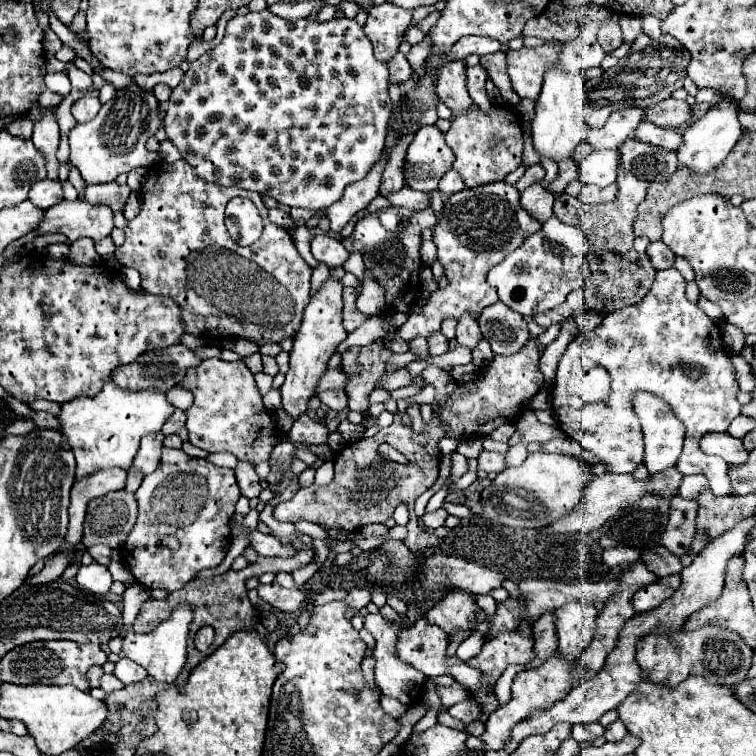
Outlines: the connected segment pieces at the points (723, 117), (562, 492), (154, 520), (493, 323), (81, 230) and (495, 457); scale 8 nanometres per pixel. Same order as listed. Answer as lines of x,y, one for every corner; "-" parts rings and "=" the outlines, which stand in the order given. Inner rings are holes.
723,98
719,104
711,106
703,118
691,122
689,128
685,128
685,132
683,132
683,138
685,138
683,148
679,148
679,152
677,152
679,164
687,166
699,174
707,174
709,170
719,166
727,158
727,154
731,152
731,148
735,146
739,136
743,134
743,128
739,124
737,116
739,116
739,104
=
545,452
529,454
521,466
499,472
491,486
483,490
481,502
485,510
481,518
513,528
543,530
579,506
593,476
595,474
587,468
587,464
575,456
=
163,448
159,468
143,478
135,498
139,502
139,516
125,542
125,552
131,556
125,562
139,584
173,592
193,580
199,570
221,564
231,544
229,520
241,498
233,470
189,458
183,450
-
163,536
175,536
179,548
165,548
161,544
=
495,302
485,308
479,318
479,328
485,340
489,340
493,354
511,356
519,352
531,338
527,322
521,314
507,308
503,302
=
61,200
43,214
37,226
37,234
43,236
61,232
69,238
69,242
75,242
83,236
101,240
111,236
111,230
113,230
111,208
103,204
87,204
85,200
75,202
=
483,450
477,460
479,460
479,470
503,470
505,466
505,456
497,452

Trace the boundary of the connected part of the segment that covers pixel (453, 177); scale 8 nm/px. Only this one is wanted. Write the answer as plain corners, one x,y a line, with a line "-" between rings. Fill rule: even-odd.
449,170
449,172
441,178
441,182
439,182
439,190
441,190
445,196
451,196
451,194
455,194
455,192
461,192
463,188
465,188
465,184
463,184
461,176
459,176
455,170

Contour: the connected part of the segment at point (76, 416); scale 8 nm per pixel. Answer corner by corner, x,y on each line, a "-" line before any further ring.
107,382
103,384
103,390
93,396
93,398
75,398
67,404
61,404
61,412
57,414
59,420
59,432
67,438
69,448
75,454
77,470
75,470
75,480
81,480
85,476
95,474
97,470
105,468
123,468
127,470
133,464
133,458
139,450
139,440
145,434
151,432
161,432
165,420
175,412
175,408
167,402
165,394
155,392
155,390
141,390
141,392
127,392
121,388
115,388
115,384

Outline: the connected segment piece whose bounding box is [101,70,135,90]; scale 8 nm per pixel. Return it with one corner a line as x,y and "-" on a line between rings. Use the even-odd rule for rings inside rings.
103,70
101,76
105,78
105,82
109,82
111,86
115,86
115,90
121,90
121,88
125,88
125,86
135,84
135,80
133,80
131,76
125,76
125,74
113,72
113,70

